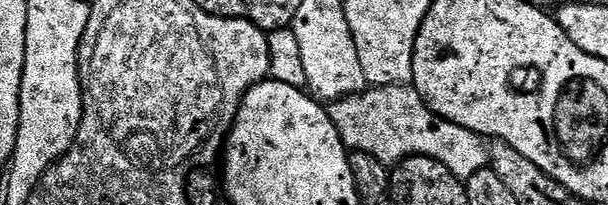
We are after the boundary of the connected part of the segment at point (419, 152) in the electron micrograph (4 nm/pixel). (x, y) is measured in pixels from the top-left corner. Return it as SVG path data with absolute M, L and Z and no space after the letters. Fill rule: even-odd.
M412 84L369 87L363 93L332 102L328 111L346 149L371 155L386 167L397 165L409 157L430 157L443 163L443 167L456 177L468 179L475 175L475 171L489 165L486 142L476 133L436 117Z

